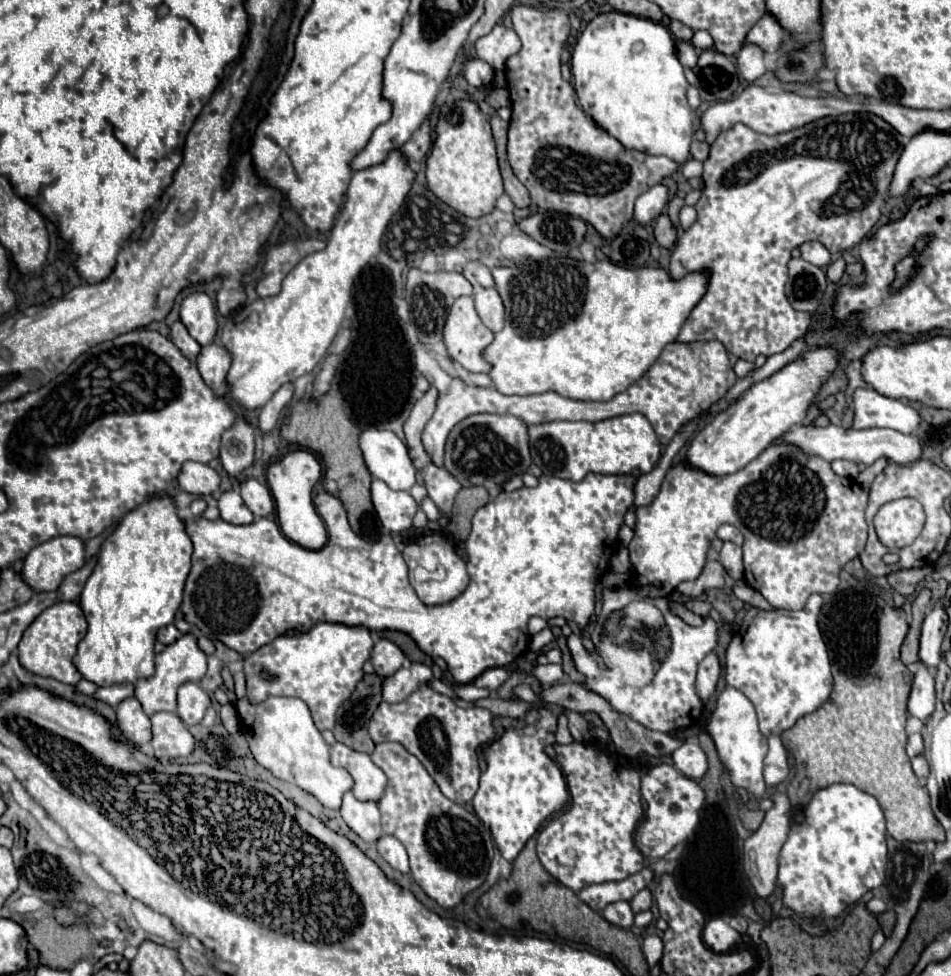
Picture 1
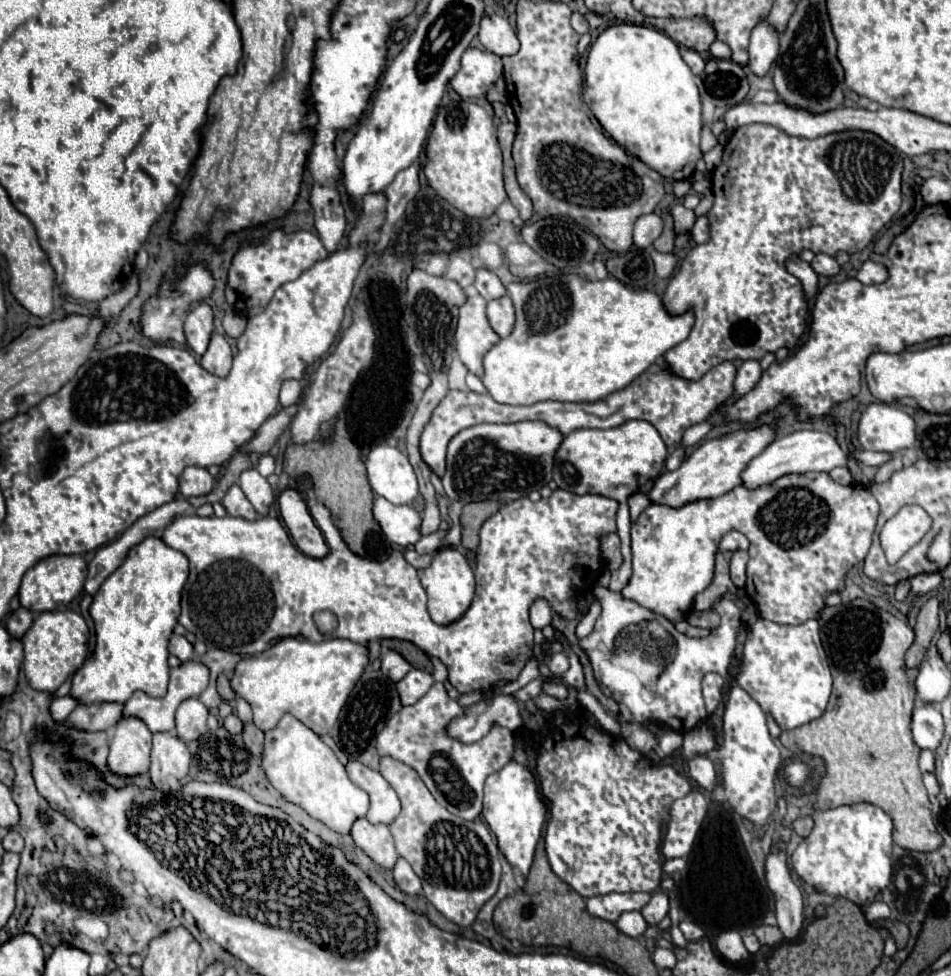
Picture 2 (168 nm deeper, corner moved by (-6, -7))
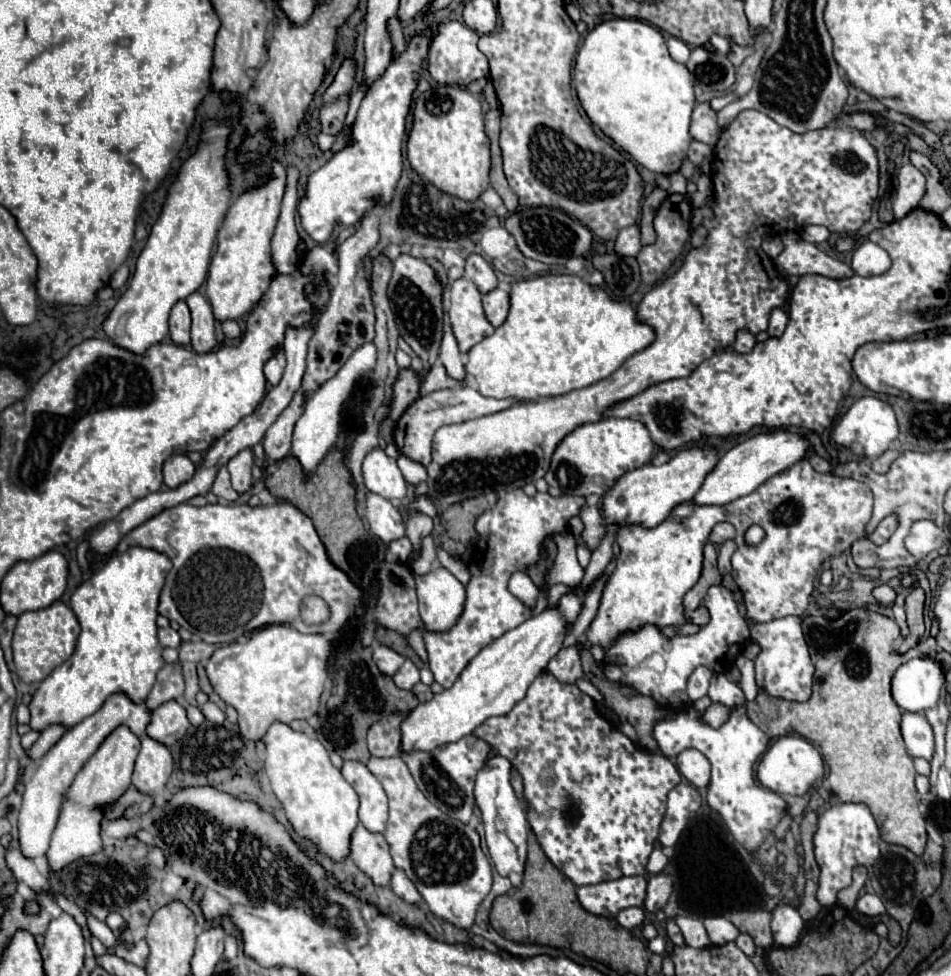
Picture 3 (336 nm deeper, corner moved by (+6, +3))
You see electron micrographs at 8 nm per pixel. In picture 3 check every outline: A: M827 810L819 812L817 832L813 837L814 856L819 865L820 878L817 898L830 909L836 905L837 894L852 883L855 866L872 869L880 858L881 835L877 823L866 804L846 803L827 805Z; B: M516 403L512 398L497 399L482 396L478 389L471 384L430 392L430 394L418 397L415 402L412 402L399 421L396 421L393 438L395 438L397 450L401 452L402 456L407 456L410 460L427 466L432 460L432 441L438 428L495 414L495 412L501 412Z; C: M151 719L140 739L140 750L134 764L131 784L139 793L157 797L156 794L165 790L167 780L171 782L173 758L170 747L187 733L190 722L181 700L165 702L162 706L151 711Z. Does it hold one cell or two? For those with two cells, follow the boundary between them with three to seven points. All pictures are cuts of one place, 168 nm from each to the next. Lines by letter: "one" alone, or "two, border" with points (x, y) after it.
A: one
B: one
C: two, border (144, 735), (152, 737), (169, 748)

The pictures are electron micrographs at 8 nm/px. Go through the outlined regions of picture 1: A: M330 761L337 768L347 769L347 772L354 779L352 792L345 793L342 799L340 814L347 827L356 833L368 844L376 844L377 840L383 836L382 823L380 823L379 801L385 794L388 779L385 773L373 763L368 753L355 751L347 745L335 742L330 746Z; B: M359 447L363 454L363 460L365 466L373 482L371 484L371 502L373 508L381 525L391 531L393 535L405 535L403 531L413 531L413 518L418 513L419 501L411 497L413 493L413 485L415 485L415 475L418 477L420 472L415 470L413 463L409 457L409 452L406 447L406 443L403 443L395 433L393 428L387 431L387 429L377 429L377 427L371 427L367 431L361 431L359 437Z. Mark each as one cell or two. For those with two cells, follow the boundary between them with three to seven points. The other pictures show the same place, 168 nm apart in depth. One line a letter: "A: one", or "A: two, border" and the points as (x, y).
A: two, border (352, 792), (359, 800), (371, 801), (377, 804)
B: two, border (373, 480), (378, 478), (394, 490), (407, 490), (410, 492)

